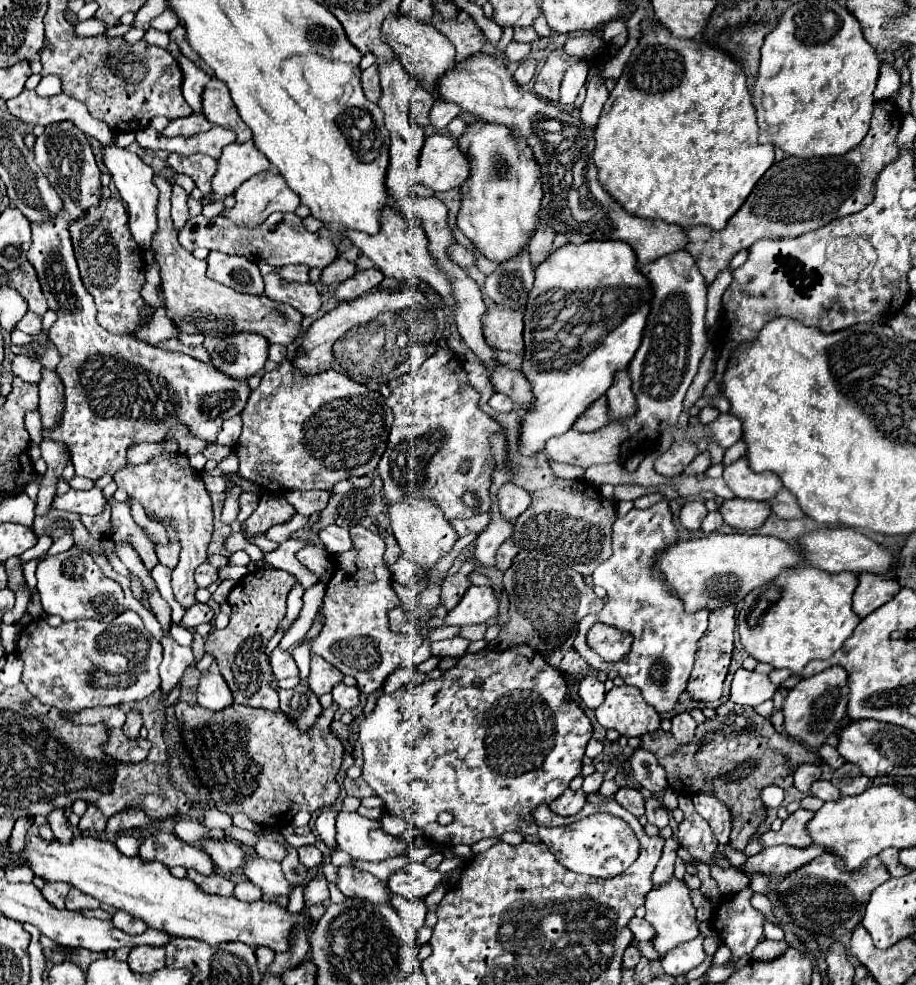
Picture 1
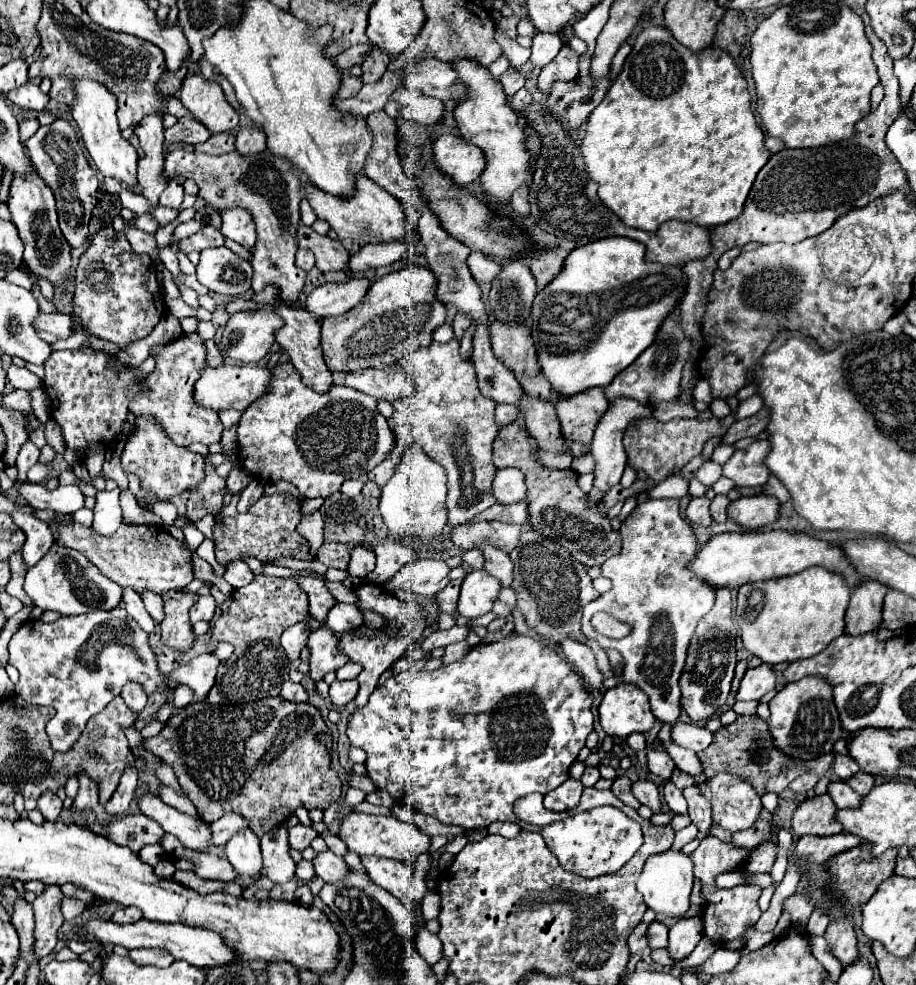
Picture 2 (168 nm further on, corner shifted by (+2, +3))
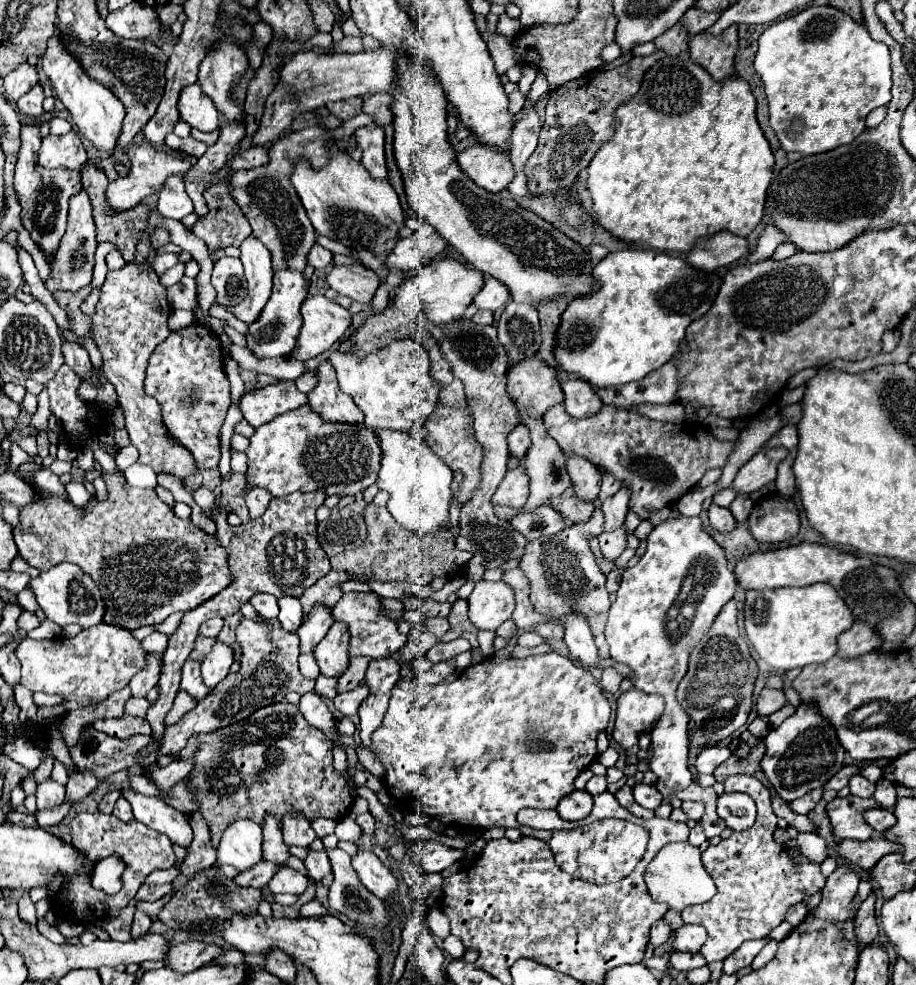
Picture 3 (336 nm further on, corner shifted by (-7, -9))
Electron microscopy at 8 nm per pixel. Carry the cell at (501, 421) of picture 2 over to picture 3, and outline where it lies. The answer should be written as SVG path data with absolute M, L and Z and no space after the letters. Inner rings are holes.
M517 424L509 436L507 436L507 444L509 444L509 452L517 458L525 456L525 450L529 448L529 430L525 430L525 426Z

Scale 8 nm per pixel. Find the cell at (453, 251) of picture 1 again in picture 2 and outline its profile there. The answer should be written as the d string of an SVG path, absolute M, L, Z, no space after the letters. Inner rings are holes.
M470 252L468 266L470 266L470 272L476 282L492 282L502 270L502 264L498 264L492 258L486 258L480 252Z

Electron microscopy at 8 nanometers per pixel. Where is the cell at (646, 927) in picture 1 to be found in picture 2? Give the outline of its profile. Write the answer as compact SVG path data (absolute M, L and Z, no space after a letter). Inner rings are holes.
M652 922L648 928L648 944L652 950L656 948L668 948L668 928L660 922Z

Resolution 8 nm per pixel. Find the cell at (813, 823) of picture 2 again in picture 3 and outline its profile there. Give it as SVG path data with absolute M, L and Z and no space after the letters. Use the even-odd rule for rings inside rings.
M853 794L829 802L827 816L831 822L831 834L837 840L869 840L873 828L867 826L867 822L861 822L861 810L867 810L869 806L877 806L877 802L871 798L863 800Z

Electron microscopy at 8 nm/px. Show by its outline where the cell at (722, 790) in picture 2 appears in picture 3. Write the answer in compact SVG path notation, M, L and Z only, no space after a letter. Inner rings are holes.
M747 774L731 776L725 780L725 792L749 794L757 804L757 820L749 830L731 834L731 838L719 842L717 846L709 846L703 852L703 866L713 878L717 894L701 906L689 906L689 910L681 914L685 924L701 924L707 930L709 938L701 948L701 956L707 960L707 964L725 960L745 940L767 936L775 926L779 926L779 922L783 922L785 910L791 904L803 900L801 892L813 894L825 886L825 876L817 864L801 858L801 870L795 872L791 858L779 856L783 848L773 840L777 816L771 808L769 790L759 780Z

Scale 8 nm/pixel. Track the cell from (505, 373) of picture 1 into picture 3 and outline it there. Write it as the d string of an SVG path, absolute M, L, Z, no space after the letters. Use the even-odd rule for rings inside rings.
M565 454L567 458L567 474L573 482L573 490L579 498L585 498L587 502L595 500L599 494L599 482L601 482L601 474L597 470L597 466L577 454Z

